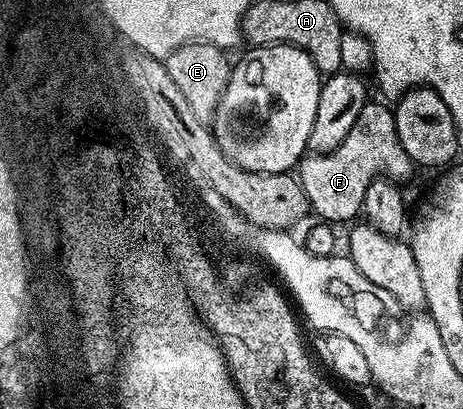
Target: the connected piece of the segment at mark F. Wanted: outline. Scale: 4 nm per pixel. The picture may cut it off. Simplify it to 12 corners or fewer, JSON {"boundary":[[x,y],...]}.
{"boundary":[[362,107],[334,151],[301,160],[321,222],[351,222],[375,177],[414,163],[392,109]]}

